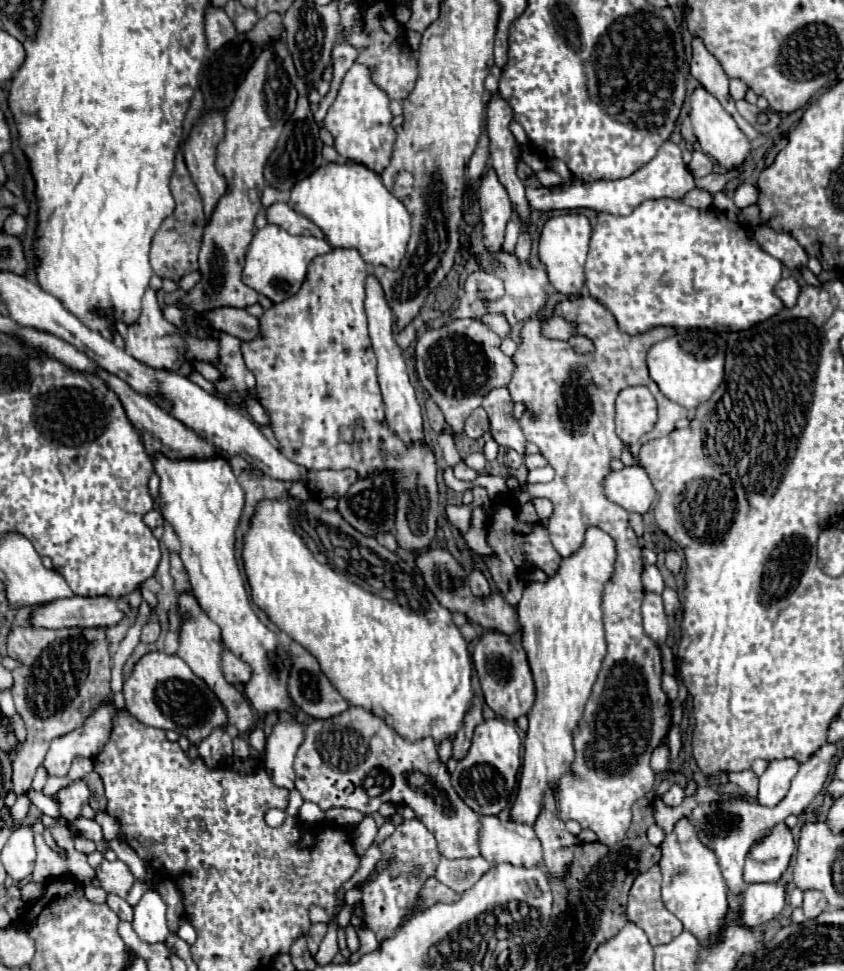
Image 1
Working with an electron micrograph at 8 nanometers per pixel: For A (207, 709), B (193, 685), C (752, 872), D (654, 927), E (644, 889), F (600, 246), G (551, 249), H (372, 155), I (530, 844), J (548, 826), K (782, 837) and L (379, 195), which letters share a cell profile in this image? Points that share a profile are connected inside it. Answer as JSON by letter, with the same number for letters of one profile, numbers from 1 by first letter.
{"A":1,"B":1,"C":2,"D":3,"E":3,"F":4,"G":5,"H":6,"I":7,"J":8,"K":2,"L":9}

